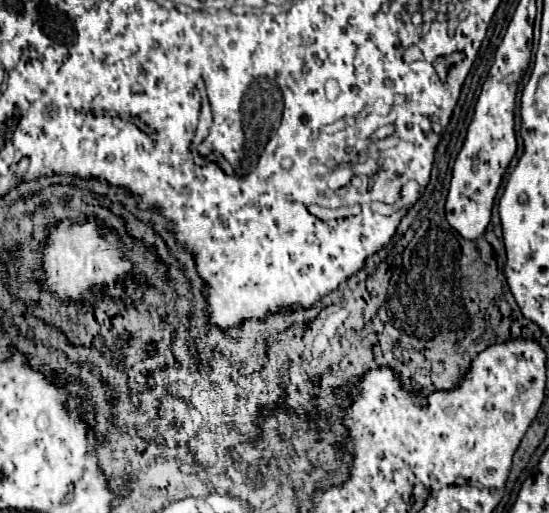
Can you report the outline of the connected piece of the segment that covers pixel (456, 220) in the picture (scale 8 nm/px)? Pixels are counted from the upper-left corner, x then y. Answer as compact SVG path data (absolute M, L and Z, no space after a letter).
M496 49L496 61L478 97L472 125L468 127L466 141L454 163L452 185L446 199L446 219L464 239L478 239L486 231L492 215L494 197L502 183L502 175L516 153L516 135L514 135L516 91L518 83L528 71L528 65L530 65L530 49Z

